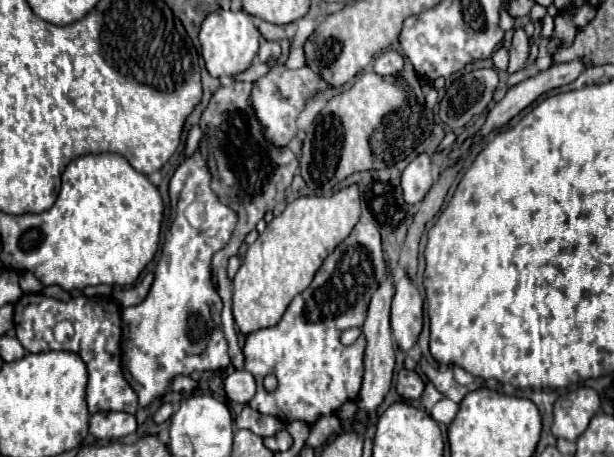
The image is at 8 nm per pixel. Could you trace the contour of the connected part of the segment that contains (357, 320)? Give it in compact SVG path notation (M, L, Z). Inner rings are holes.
M360 221L352 229L352 233L324 259L310 287L292 299L282 319L274 327L258 329L246 337L246 343L242 349L246 357L244 369L254 375L256 387L258 387L256 395L252 397L248 405L260 413L274 415L282 419L284 423L298 419L312 425L318 417L336 413L336 409L344 401L354 401L358 397L362 375L364 375L362 359L366 349L366 337L360 335L352 345L342 345L340 335L344 329L350 329L350 327L362 329L370 297L378 289L378 285L384 281L384 275L386 275L386 261L384 261L384 253L380 245L380 233L376 225ZM270 373L276 375L278 379L278 387L274 393L266 393L266 389L262 387L262 379Z

